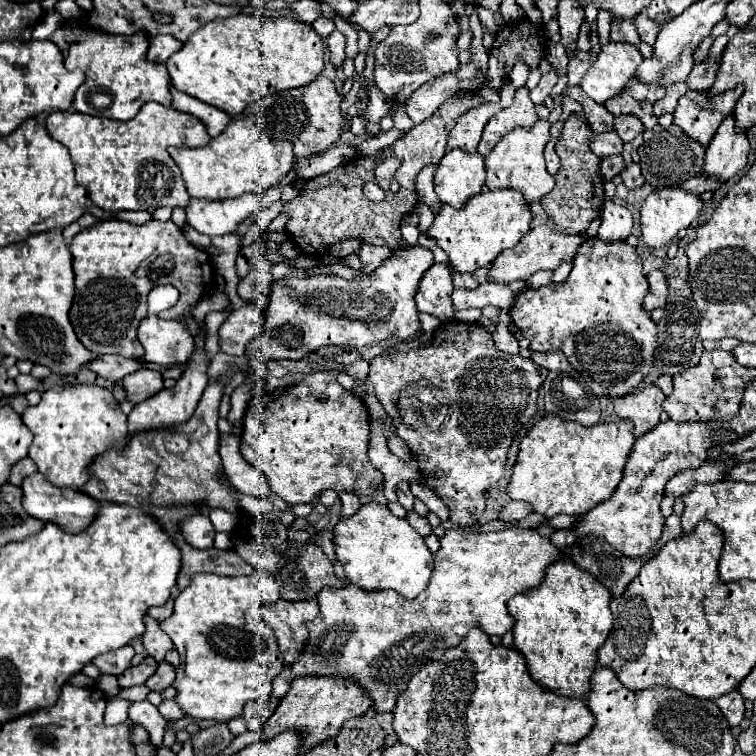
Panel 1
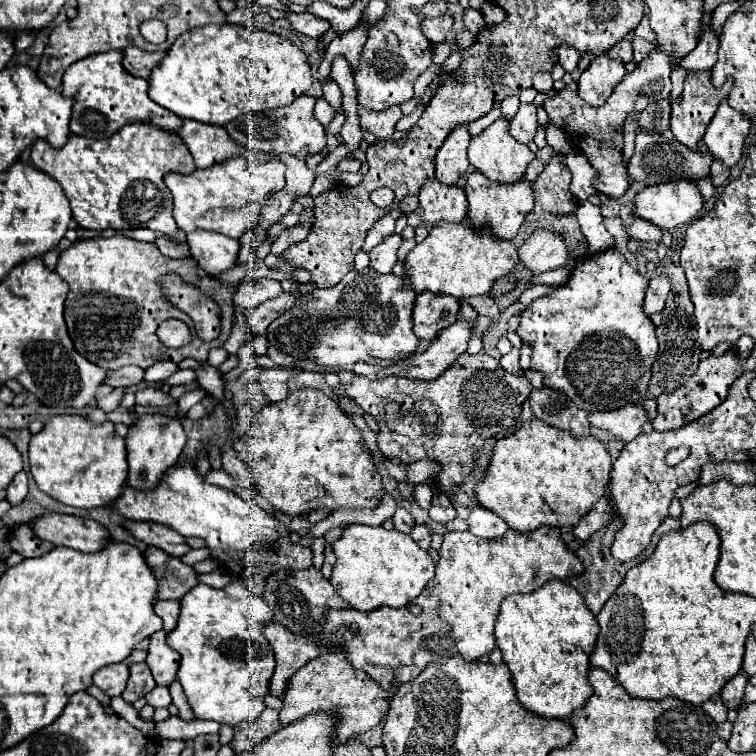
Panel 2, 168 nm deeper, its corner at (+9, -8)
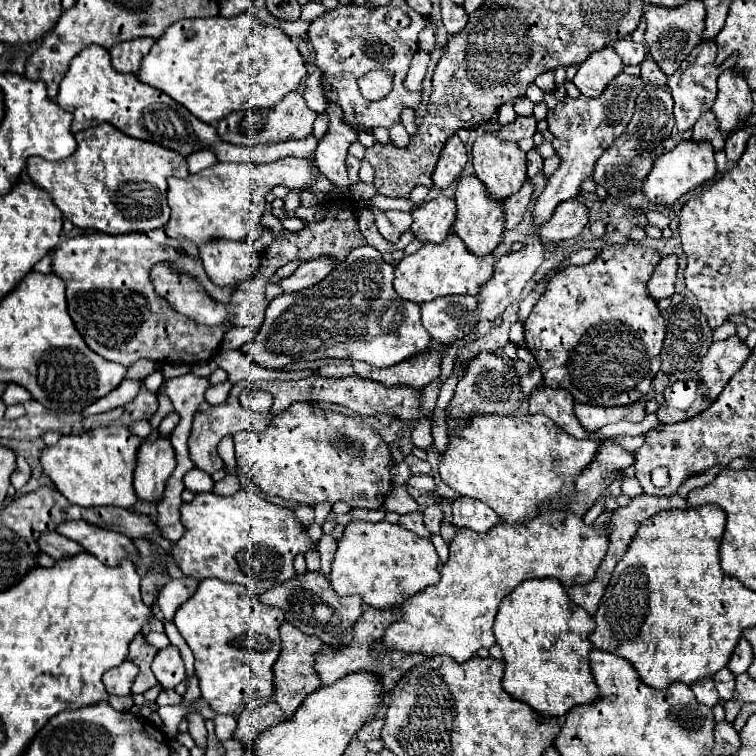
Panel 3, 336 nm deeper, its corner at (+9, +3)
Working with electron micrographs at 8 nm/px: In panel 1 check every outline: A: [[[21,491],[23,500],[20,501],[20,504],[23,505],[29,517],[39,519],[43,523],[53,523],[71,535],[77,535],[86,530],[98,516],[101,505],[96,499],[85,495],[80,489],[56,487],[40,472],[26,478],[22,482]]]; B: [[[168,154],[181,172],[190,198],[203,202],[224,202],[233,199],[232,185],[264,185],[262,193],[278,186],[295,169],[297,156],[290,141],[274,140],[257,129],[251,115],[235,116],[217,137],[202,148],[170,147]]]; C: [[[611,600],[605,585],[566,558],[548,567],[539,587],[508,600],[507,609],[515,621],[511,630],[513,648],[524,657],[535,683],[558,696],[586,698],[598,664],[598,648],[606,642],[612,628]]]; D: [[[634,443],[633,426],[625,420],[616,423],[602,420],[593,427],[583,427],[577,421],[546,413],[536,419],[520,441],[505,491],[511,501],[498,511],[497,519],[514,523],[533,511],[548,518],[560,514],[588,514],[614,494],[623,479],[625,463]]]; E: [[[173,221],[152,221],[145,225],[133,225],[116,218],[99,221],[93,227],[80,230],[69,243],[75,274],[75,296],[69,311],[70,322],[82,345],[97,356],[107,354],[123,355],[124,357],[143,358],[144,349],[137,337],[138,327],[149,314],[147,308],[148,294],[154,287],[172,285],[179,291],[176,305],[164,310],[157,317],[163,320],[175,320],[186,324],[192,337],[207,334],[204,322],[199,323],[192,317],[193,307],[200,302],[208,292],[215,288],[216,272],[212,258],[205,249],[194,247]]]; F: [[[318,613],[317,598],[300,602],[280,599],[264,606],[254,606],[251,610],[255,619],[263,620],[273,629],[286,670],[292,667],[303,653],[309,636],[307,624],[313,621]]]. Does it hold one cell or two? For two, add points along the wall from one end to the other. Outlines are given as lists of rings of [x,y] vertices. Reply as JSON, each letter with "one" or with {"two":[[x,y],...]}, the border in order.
{"A":"one","B":"one","C":"one","D":{"two":[[511,500],[524,500],[533,510]]},"E":"one","F":"one"}

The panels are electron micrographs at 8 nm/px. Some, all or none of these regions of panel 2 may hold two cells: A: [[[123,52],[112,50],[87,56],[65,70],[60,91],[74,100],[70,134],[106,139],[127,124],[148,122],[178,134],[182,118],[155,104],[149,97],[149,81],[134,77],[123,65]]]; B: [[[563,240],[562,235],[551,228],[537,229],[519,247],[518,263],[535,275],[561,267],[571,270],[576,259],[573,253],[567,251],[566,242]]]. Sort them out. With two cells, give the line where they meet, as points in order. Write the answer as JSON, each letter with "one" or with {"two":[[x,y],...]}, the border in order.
{"A":"one","B":"one"}

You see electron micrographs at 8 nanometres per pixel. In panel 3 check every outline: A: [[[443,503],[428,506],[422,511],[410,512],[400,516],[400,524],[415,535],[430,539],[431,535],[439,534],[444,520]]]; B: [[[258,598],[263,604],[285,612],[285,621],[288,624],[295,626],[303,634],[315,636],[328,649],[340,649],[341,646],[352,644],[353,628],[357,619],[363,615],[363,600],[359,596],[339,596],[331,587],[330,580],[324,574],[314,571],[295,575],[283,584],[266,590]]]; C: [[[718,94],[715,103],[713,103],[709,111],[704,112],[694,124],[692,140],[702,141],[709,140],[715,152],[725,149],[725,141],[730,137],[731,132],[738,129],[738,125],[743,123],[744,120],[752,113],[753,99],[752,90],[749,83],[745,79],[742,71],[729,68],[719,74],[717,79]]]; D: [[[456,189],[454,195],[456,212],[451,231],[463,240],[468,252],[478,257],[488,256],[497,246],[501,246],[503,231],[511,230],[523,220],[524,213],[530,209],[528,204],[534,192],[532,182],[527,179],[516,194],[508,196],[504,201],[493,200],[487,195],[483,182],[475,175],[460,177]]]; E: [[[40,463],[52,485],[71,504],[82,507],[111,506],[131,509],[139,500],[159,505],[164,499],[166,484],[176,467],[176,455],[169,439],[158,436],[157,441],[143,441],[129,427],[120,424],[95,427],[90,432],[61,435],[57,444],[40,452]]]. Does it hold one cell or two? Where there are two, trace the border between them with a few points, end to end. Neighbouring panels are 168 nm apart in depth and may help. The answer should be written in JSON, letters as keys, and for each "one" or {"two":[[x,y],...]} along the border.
{"A":{"two":[[422,511],[424,526],[432,534]]},"B":"one","C":{"two":[[711,109],[719,128],[725,133],[730,133]]},"D":{"two":[[502,201],[504,215],[505,229]]},"E":{"two":[[142,440],[137,450],[132,481],[134,492],[138,498]]}}

